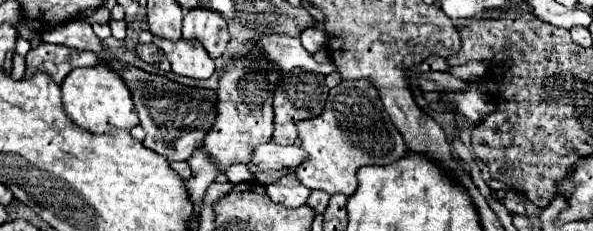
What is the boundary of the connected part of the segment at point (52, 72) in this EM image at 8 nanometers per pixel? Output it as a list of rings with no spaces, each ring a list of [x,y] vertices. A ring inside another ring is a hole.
[[[42,42],[38,48],[32,48],[26,54],[26,74],[24,78],[30,78],[36,72],[44,72],[54,78],[56,84],[62,84],[64,78],[74,68],[86,68],[96,66],[94,54],[76,54],[76,50],[64,50],[64,46],[52,46]]]

